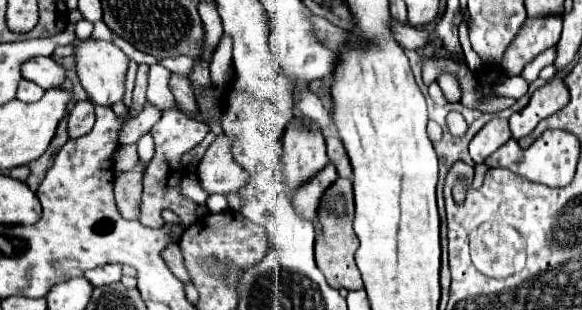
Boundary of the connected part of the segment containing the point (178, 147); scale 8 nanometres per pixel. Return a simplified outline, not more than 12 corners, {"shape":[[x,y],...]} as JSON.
{"shape":[[168,109],[152,127],[154,159],[144,175],[140,223],[162,227],[162,209],[196,221],[180,199],[180,159],[210,127]]}

